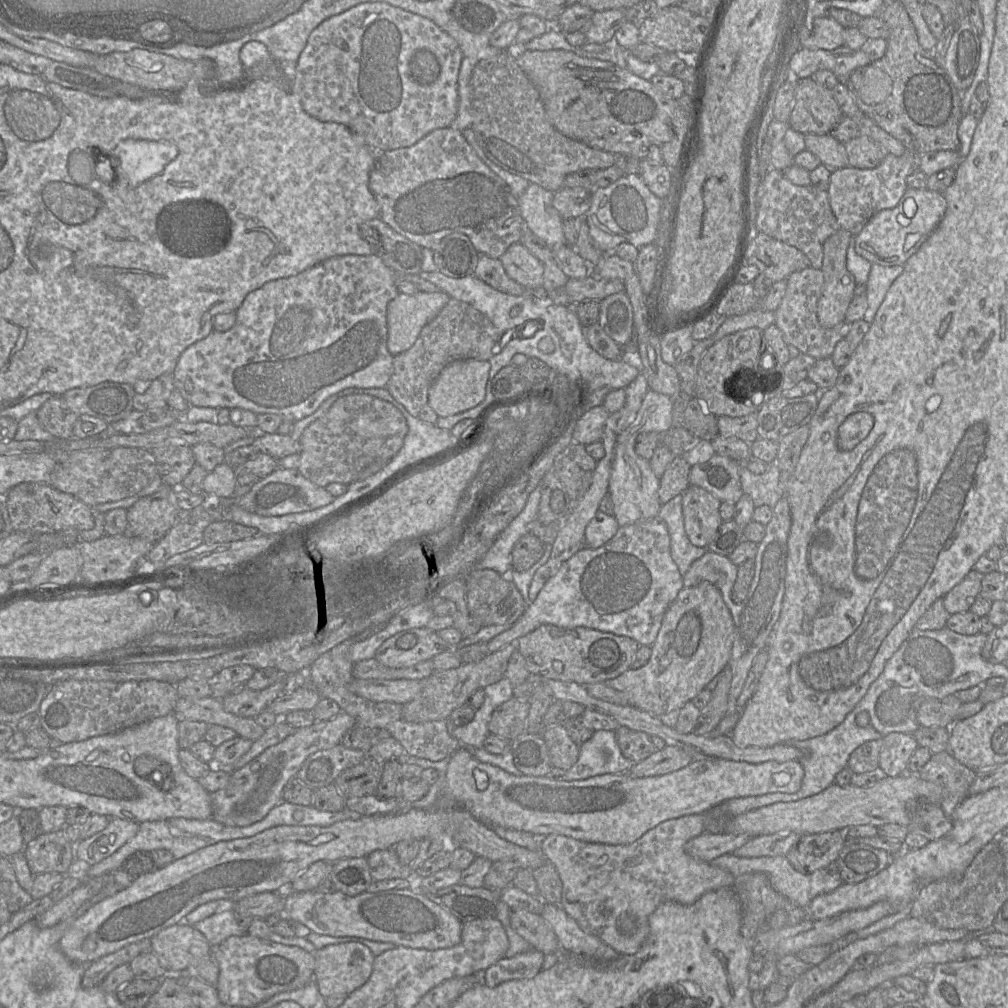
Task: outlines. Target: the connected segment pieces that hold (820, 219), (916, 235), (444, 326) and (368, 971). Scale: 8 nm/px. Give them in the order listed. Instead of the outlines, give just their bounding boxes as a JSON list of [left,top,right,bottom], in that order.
[[755,176,840,269],[853,187,947,266],[386,298,503,424],[313,942,375,998]]

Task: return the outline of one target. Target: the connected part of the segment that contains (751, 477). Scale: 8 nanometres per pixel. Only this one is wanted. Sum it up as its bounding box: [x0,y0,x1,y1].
[739,462,784,510]

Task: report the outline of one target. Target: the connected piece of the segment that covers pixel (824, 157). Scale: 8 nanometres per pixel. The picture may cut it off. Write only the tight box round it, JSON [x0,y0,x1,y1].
[805,134,849,170]

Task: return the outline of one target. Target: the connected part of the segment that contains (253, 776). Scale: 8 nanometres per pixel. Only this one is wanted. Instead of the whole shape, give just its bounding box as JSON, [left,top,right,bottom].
[210,712,357,827]

